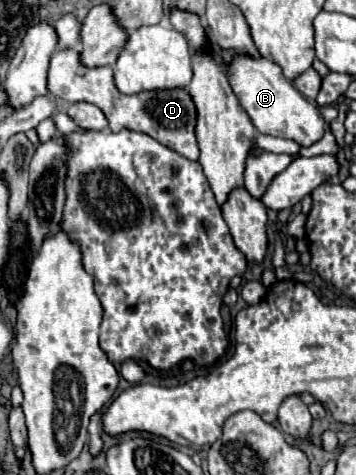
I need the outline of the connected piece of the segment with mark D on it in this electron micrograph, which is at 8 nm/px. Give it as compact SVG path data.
M73 49L55 51L49 65L49 93L55 97L69 101L69 103L93 103L97 105L107 121L111 121L111 131L121 129L133 129L147 133L161 145L169 147L171 151L197 161L197 137L195 137L195 125L197 125L197 109L193 107L193 97L187 89L161 89L161 91L143 91L137 95L123 95L117 91L113 83L113 71L111 67L83 67L79 63L79 53Z

